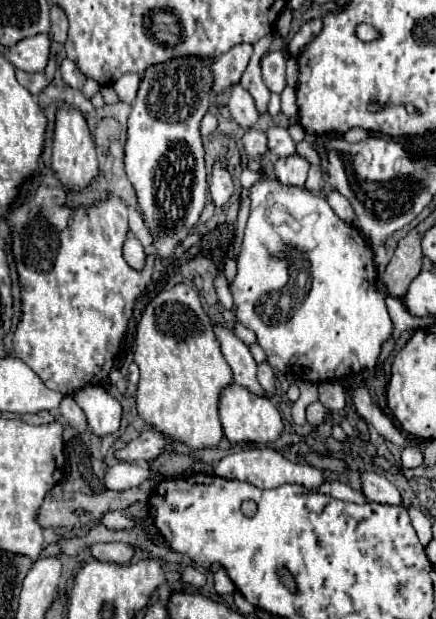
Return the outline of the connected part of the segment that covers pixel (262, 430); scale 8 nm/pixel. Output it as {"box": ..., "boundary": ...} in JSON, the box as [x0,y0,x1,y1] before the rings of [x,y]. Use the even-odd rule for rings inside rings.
{"box":[219,385,283,443],"boundary":[[[229,385],[221,391],[219,415],[223,423],[223,433],[231,443],[273,443],[283,433],[283,419],[277,407],[259,395],[251,395],[245,387]]]}

